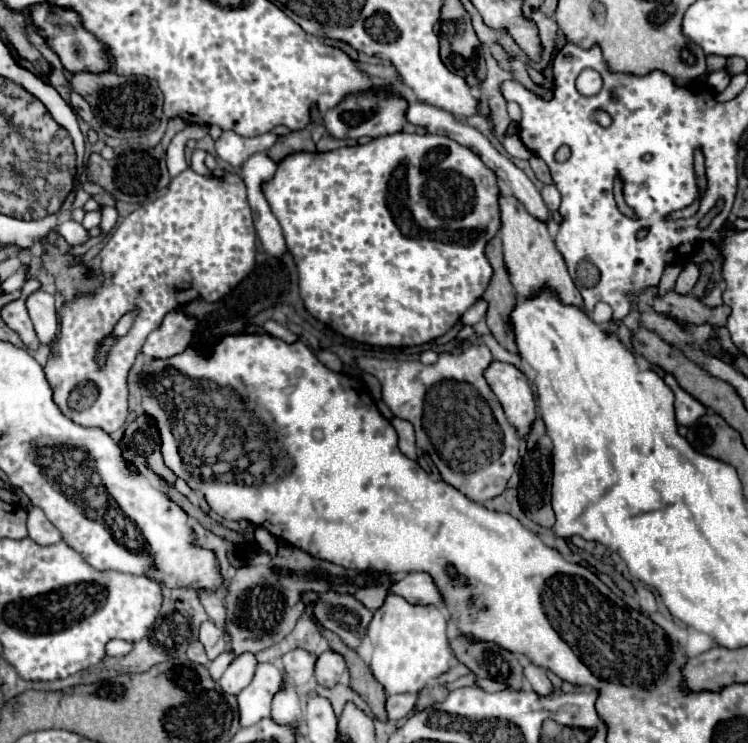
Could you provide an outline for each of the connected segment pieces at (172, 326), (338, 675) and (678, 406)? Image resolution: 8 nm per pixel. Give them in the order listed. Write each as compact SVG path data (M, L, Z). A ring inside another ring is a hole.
M180 309L166 315L160 329L152 331L142 347L142 353L148 359L168 359L186 349L192 339L198 321L186 317Z
M324 651L316 661L316 683L320 687L334 687L340 681L344 681L346 663L344 659L334 651Z
M672 375L664 377L664 383L674 391L674 409L676 409L676 421L678 425L692 425L696 419L706 415L706 407L696 401L692 395L688 395Z

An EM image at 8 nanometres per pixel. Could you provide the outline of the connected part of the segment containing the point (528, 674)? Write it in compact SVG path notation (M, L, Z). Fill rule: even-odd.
M528 663L528 665L524 667L524 677L528 679L530 687L532 687L538 695L548 695L548 693L552 693L552 691L554 691L554 689L552 689L550 679L546 677L546 673L544 673L538 665Z

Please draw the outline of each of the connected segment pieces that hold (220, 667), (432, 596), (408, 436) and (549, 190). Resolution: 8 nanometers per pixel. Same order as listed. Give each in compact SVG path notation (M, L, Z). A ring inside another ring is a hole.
M224 651L222 655L218 655L214 661L210 661L210 665L208 665L208 671L210 671L210 675L212 675L212 679L214 681L218 681L220 677L222 677L222 673L226 671L226 667L232 663L232 659L234 659L234 655L232 653L228 653L228 651Z
M408 573L394 583L392 591L416 605L442 605L440 591L436 591L428 573Z
M392 419L392 427L396 429L398 433L398 447L400 451L408 457L408 459L418 459L418 449L416 449L416 443L414 443L414 427L408 423L408 421L402 421L402 419Z
M546 185L540 193L542 193L542 199L544 199L544 203L548 205L548 209L550 209L552 213L554 213L554 211L558 211L560 201L562 201L562 197L560 197L558 189L556 189L554 185Z

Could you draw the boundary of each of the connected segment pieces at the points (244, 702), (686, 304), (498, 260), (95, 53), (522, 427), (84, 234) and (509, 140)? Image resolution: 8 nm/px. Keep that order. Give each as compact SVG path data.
M260 663L252 683L238 695L240 727L256 725L260 719L270 717L270 703L282 685L282 671L272 663Z
M674 289L668 291L666 295L656 295L654 297L654 309L658 313L670 313L678 321L688 321L688 323L712 323L712 325L726 325L726 319L730 315L728 305L720 307L706 307L700 303L694 295L680 295Z
M494 237L486 245L486 255L494 267L494 277L490 281L490 287L482 295L482 299L486 299L490 303L488 313L486 313L486 321L488 321L492 335L496 337L496 341L504 349L508 349L510 353L518 353L516 339L512 335L512 323L508 323L508 315L512 313L512 307L516 307L516 293L514 293L514 287L508 279L504 261L502 261L500 237Z
M40 3L40 5L34 5L30 9L30 13L34 19L34 25L40 29L40 35L48 41L50 49L58 53L58 57L66 69L70 69L72 73L76 73L76 71L96 71L96 73L110 71L110 63L104 53L104 45L90 31L86 31L80 25L78 15L74 11L56 9L56 7L50 7L48 3Z
M494 361L486 369L486 381L502 403L508 423L516 427L522 437L528 437L536 419L536 401L524 373L520 373L514 365Z
M62 217L62 221L58 223L58 233L60 233L70 245L80 245L80 243L84 243L84 241L88 239L88 231L86 231L80 223L72 221L70 217Z
M518 134L508 135L504 139L504 149L510 156L523 160L529 160L533 156L533 153L524 146Z

